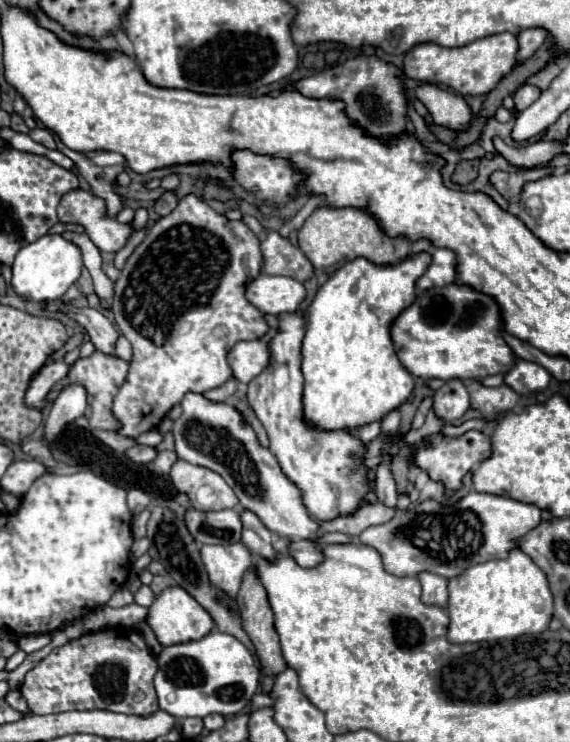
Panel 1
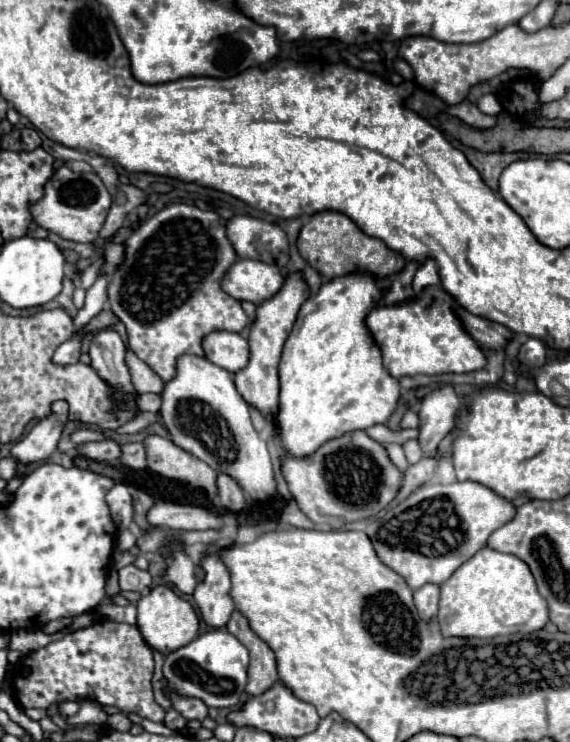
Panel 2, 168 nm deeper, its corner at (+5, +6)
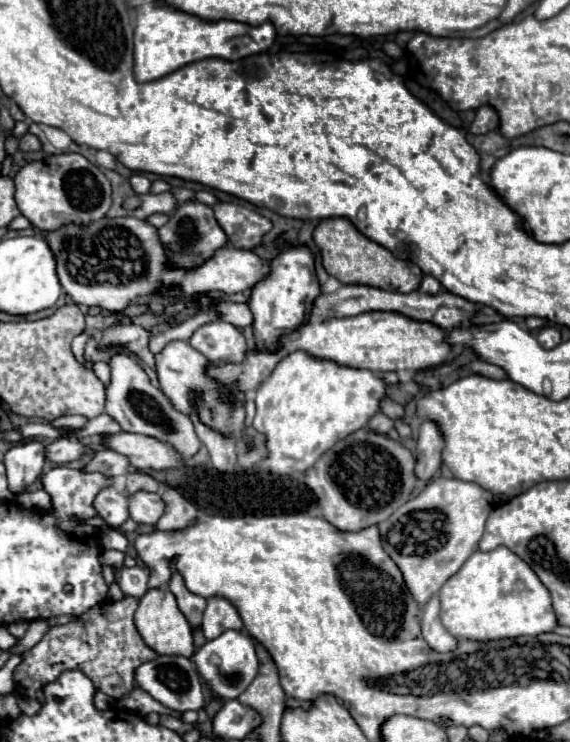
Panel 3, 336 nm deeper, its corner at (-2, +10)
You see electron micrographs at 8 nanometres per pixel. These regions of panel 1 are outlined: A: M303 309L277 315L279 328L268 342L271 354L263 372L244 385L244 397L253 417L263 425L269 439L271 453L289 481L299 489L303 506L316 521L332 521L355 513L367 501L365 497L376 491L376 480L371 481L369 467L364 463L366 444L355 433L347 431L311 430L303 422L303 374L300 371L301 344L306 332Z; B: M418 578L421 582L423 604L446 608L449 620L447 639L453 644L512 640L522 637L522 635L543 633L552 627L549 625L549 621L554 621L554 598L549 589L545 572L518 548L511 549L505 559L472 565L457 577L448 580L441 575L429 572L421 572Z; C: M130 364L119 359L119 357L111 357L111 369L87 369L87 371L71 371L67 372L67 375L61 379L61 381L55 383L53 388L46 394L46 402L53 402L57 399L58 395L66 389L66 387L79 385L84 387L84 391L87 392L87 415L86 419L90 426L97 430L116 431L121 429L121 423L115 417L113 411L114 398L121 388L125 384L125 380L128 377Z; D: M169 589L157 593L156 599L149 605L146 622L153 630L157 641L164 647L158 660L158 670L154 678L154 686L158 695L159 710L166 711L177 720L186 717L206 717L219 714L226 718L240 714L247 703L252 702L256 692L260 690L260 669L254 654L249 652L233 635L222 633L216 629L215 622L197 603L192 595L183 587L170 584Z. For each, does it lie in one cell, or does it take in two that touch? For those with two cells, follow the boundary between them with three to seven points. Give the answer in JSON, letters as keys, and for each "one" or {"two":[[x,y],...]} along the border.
{"A":"one","B":{"two":[[448,580],[447,594],[446,607]]},"C":"one","D":{"two":[[215,629],[195,640],[170,644],[164,648]]}}

